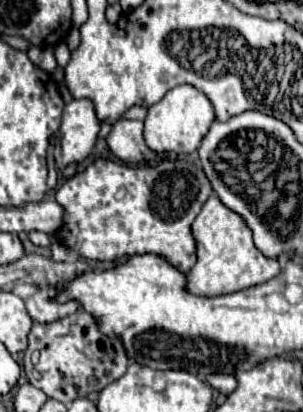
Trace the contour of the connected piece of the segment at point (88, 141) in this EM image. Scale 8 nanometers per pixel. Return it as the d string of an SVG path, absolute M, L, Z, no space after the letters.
M86 98L72 100L64 106L62 124L58 130L60 152L54 154L56 166L64 170L68 164L80 164L96 144L100 122L94 104Z

